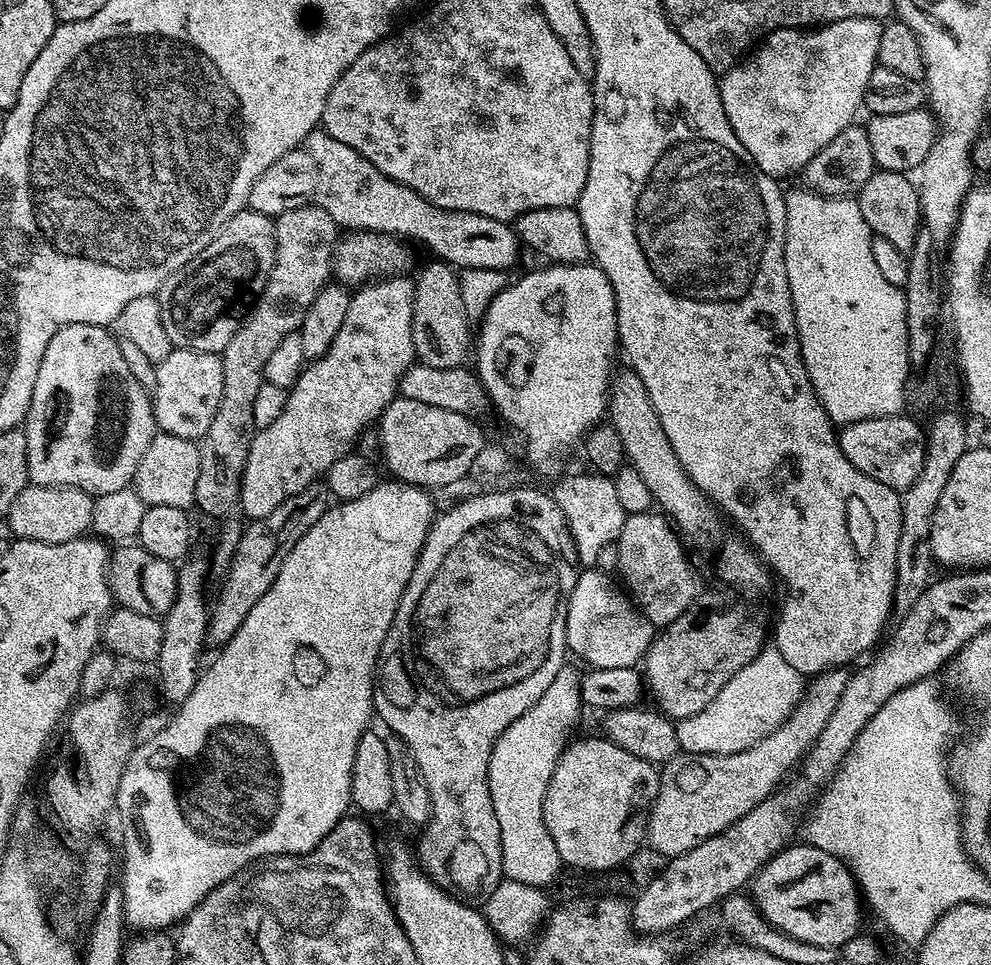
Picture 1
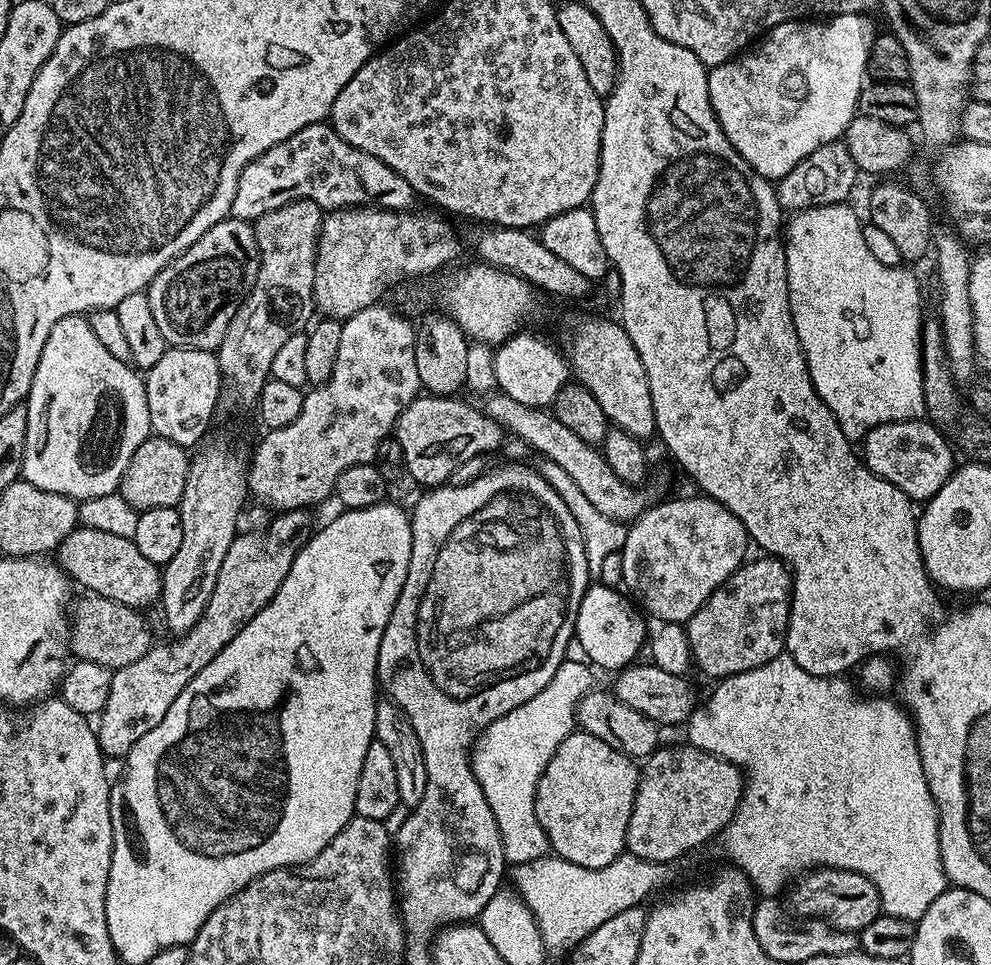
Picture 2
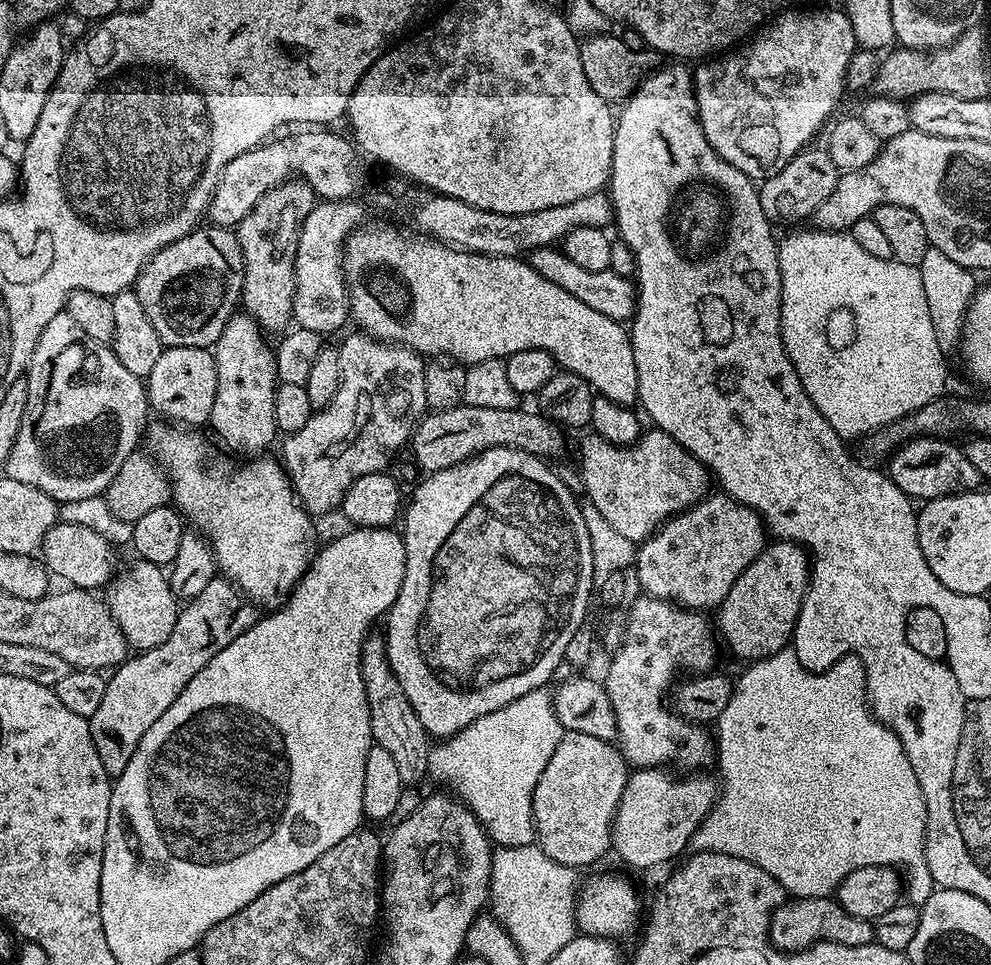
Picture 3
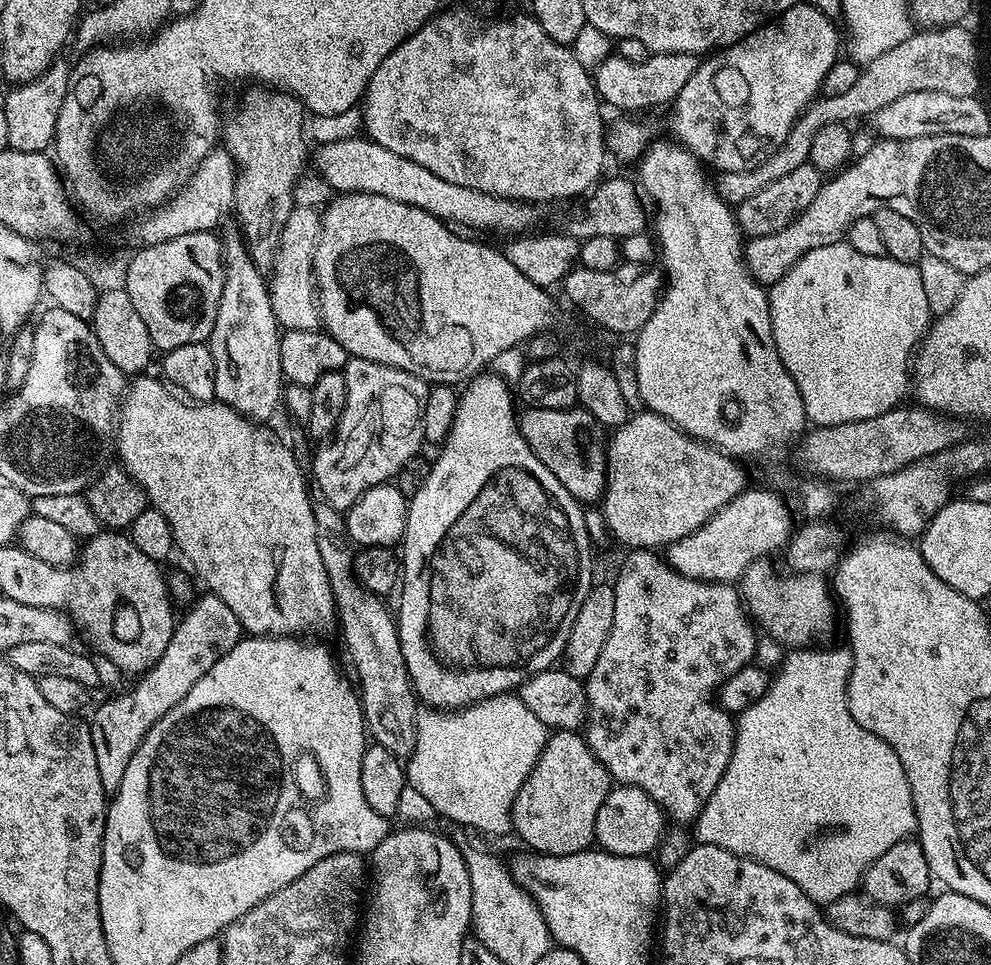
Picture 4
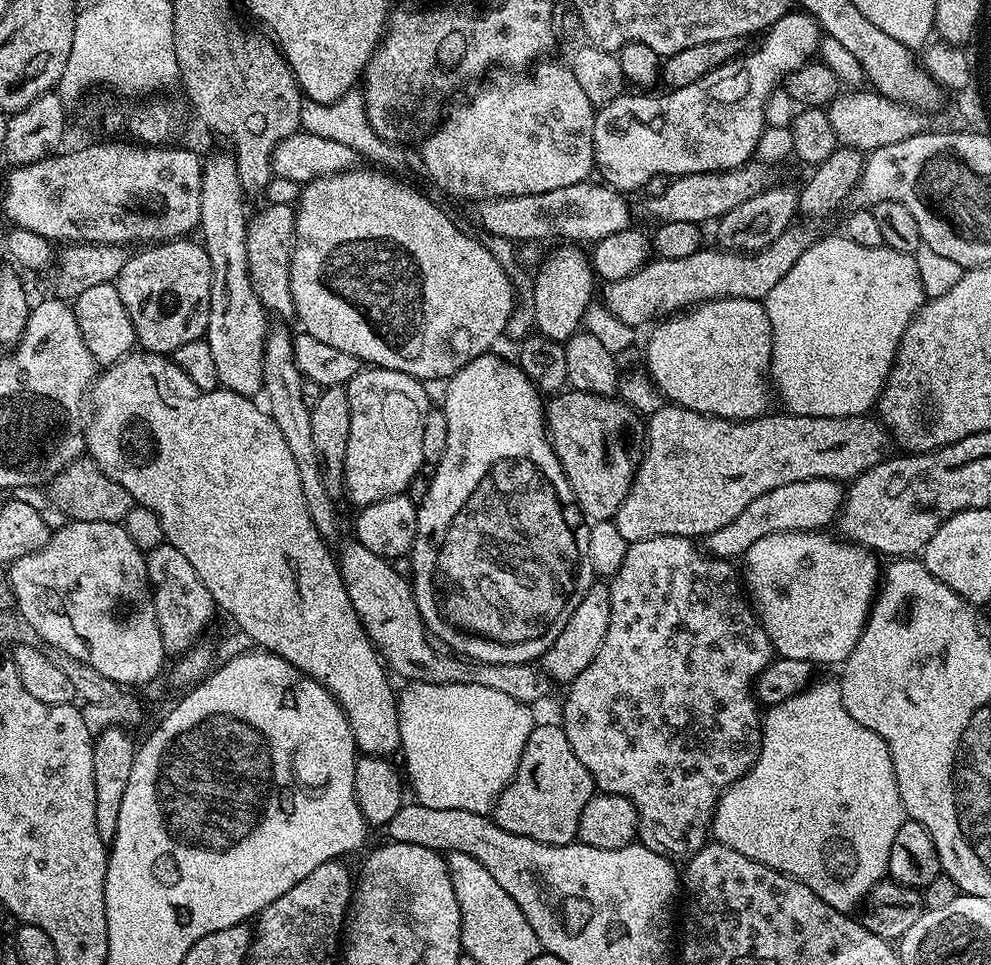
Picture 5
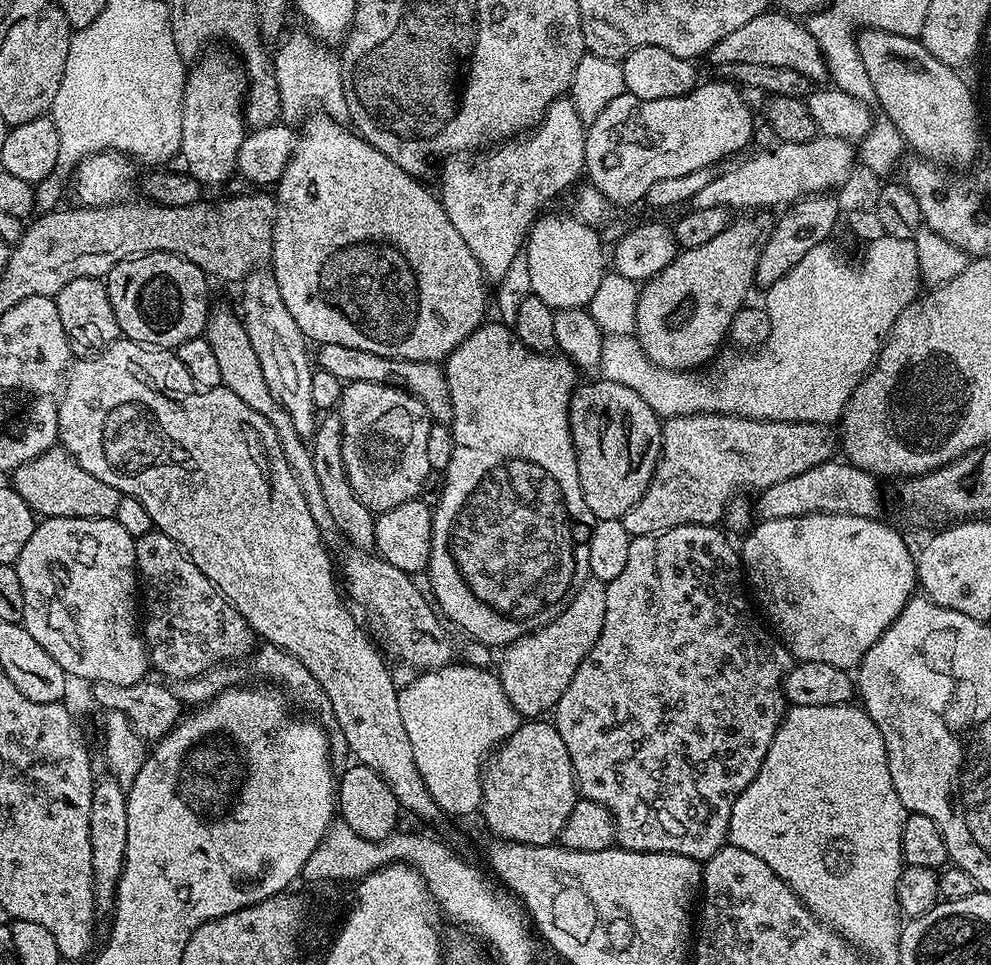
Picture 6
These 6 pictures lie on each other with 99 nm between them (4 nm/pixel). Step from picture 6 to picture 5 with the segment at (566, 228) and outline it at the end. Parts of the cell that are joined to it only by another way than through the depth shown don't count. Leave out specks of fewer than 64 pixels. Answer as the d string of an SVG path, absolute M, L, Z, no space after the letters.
M571 245L558 246L546 260L537 267L538 274L531 285L531 305L535 312L535 329L541 336L556 343L568 340L583 323L584 314L591 306L596 276L591 268L589 257Z

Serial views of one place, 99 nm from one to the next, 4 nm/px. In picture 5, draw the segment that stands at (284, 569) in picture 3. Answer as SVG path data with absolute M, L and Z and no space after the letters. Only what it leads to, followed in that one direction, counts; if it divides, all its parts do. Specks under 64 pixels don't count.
M143 350L133 351L131 354L124 356L117 364L107 365L97 375L91 389L90 389L90 404L92 400L92 421L86 424L86 431L84 432L84 442L86 445L87 455L90 457L93 464L98 465L102 470L102 474L106 474L106 478L114 478L114 482L118 482L118 486L123 486L126 489L126 494L130 494L136 504L146 506L150 510L154 510L154 514L158 514L158 522L162 522L162 530L164 531L164 539L167 543L174 546L174 550L179 550L186 562L190 562L190 566L194 566L194 574L198 574L198 578L202 582L202 586L206 586L206 590L210 590L212 600L216 603L217 609L221 613L224 612L233 620L235 627L253 639L256 646L259 646L265 652L273 652L274 655L280 656L286 662L294 665L299 672L305 672L310 678L314 678L337 702L342 706L342 710L346 714L346 718L350 722L350 730L354 734L354 742L357 749L366 756L382 756L385 758L392 758L400 752L400 727L398 726L398 714L396 713L396 701L398 699L397 693L392 692L392 684L388 681L390 679L389 673L386 671L385 663L381 660L380 653L376 651L376 647L372 645L371 639L364 631L363 622L361 622L358 614L355 612L354 606L351 604L350 595L347 593L346 586L343 584L342 574L337 564L337 557L328 553L329 545L318 534L318 530L314 526L314 522L310 518L310 510L306 510L306 498L302 498L302 481L298 479L298 465L294 463L294 454L290 454L290 446L286 446L286 438L282 438L282 430L278 430L278 426L272 417L268 415L263 407L256 405L255 399L243 396L237 392L232 392L230 389L218 386L212 392L198 392L194 386L194 382L190 382L190 378L186 378L186 374L182 374L182 370L175 364L167 355L158 352L146 352Z

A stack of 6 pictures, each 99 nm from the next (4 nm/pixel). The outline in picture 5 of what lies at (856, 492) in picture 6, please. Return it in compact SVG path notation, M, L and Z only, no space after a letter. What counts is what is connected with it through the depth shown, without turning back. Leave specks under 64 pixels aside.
M814 478L806 482L789 482L786 486L778 486L778 490L766 490L766 494L762 494L758 498L754 498L754 502L750 502L750 506L746 506L742 510L742 514L738 514L738 518L734 518L734 522L726 522L726 526L722 526L722 530L714 530L714 534L706 537L706 548L711 555L721 558L743 557L746 550L750 550L750 546L754 546L754 542L758 542L758 538L766 538L766 534L778 534L779 532L814 532L817 530L827 529L828 523L837 519L838 513L844 507L844 498L846 488L841 481L827 480L826 478Z

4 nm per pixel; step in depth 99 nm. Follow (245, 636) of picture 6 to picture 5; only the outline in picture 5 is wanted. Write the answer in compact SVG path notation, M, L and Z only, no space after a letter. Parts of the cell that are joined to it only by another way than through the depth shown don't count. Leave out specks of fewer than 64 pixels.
M167 542L158 545L146 553L146 570L148 582L152 586L152 601L158 618L158 626L162 634L165 653L183 654L201 639L200 636L218 616L216 603L212 600L210 590L202 586L198 574L194 574L194 566L186 562L186 557Z

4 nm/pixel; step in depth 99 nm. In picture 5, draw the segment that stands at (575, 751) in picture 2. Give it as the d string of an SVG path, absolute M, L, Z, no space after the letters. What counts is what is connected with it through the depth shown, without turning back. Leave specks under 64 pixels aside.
M537 723L522 750L514 778L496 799L494 819L502 830L522 838L534 838L534 842L571 844L577 839L582 810L596 791L590 770L570 750L563 727L559 723Z

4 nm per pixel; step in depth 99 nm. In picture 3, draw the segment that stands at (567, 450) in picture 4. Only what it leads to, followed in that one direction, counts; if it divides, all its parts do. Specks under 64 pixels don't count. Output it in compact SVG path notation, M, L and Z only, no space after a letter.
M463 403L450 410L429 411L416 425L416 431L412 434L412 456L424 474L431 474L460 464L488 448L517 448L541 458L562 455L565 433L561 425L539 411L527 412L526 408L521 406L510 410L482 409L480 406Z

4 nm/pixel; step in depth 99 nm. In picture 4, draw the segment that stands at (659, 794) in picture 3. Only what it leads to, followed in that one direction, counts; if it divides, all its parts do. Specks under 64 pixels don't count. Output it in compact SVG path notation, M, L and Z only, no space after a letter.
M613 786L606 794L606 802L598 806L598 818L594 822L595 843L603 851L616 856L648 856L659 849L666 835L664 809L646 790L638 786Z

